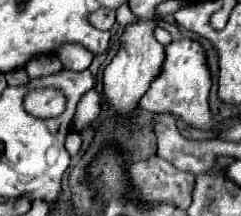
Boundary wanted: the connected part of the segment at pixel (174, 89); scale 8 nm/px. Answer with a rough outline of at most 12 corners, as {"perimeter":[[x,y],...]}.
{"perimeter":[[199,42],[167,46],[141,98],[149,112],[213,128],[211,72]]}

